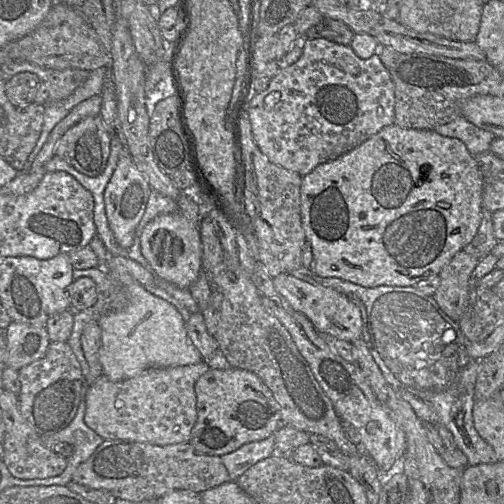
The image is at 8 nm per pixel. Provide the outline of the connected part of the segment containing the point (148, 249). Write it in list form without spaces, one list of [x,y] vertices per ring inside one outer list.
[[[183,193],[176,203],[176,213],[158,215],[144,227],[140,248],[149,269],[157,278],[180,289],[189,289],[201,271],[200,209],[190,193]]]

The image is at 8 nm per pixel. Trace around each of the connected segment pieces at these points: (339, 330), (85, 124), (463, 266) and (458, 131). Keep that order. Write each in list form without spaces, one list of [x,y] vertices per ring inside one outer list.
[[[281,273],[274,277],[272,282],[276,292],[286,299],[294,311],[305,315],[318,333],[326,333],[350,342],[361,338],[363,329],[361,311],[345,295],[333,288],[302,281],[291,273]]]
[[[100,115],[82,119],[60,138],[55,155],[90,177],[100,175],[110,155],[110,134]]]
[[[464,250],[456,253],[441,270],[440,285],[434,293],[439,307],[456,322],[469,306],[470,281],[479,260]]]
[[[462,115],[433,130],[439,135],[459,139],[473,156],[489,151],[491,143],[496,138],[492,132],[475,126]]]

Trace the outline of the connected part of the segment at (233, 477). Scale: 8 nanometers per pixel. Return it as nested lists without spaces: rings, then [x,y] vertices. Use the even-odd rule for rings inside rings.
[[[272,434],[263,440],[244,444],[234,452],[220,456],[228,471],[230,481],[236,481],[251,466],[272,456],[274,442],[275,438]]]

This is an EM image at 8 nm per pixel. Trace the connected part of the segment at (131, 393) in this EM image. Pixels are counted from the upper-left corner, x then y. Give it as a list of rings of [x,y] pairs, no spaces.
[[[202,361],[194,365],[148,368],[133,378],[119,382],[112,382],[102,374],[87,387],[84,421],[104,440],[122,439],[155,445],[189,443],[197,419],[195,383],[208,370],[207,362]]]

